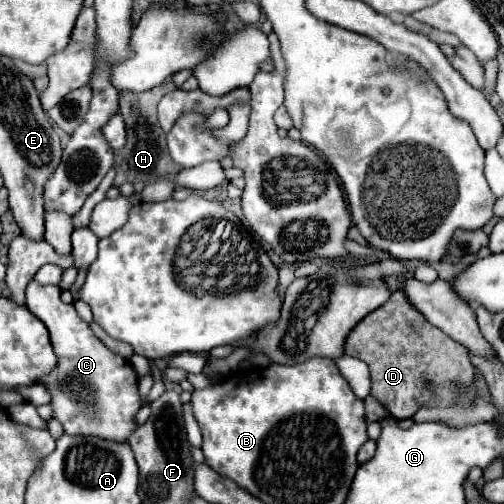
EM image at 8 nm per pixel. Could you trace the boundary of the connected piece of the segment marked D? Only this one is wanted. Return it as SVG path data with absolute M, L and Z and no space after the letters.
M403 290L393 292L383 306L367 314L349 332L345 354L369 364L373 380L371 396L375 396L397 420L411 418L419 408L461 406L449 384L457 382L463 388L471 388L475 382L469 350L427 322L425 316L409 304Z

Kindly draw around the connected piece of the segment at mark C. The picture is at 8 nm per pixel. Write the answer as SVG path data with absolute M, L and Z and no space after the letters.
M31 280L27 284L25 306L45 324L45 328L49 330L53 352L57 354L57 366L41 380L41 384L47 388L47 392L51 396L49 406L53 408L53 418L57 422L61 422L65 434L71 434L71 436L95 436L95 438L103 438L103 440L111 440L111 442L127 442L129 436L139 428L139 424L135 422L135 414L143 406L141 398L139 398L139 388L137 388L139 378L137 378L131 362L121 358L119 354L113 354L93 334L89 324L85 324L79 318L79 314L75 312L75 306L65 304L59 296L61 296L59 286L41 286L41 284L37 284L37 280Z

